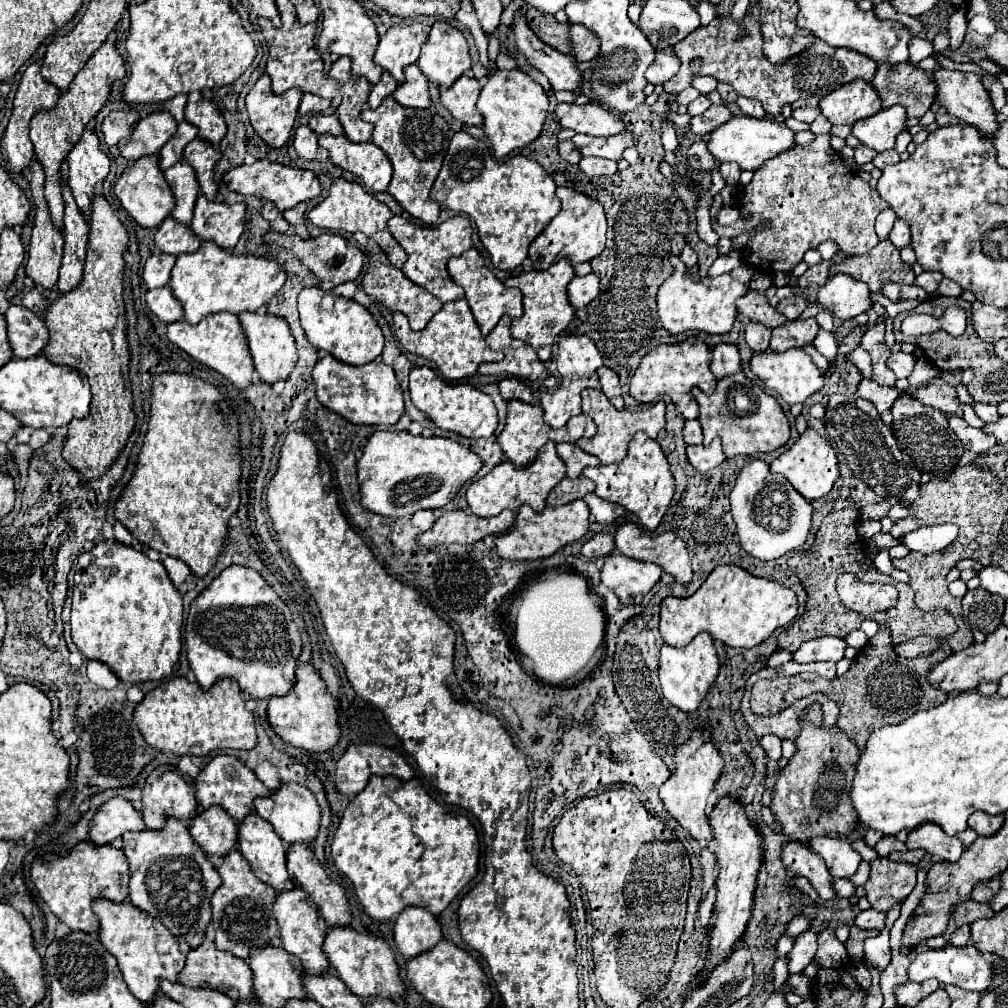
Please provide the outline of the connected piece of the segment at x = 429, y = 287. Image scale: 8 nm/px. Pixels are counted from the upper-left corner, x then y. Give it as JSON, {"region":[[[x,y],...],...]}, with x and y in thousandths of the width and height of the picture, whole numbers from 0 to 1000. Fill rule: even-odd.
{"region":[[[389,215],[385,219],[385,227],[389,231],[389,235],[401,245],[401,249],[405,251],[405,259],[399,265],[399,271],[413,283],[421,285],[423,289],[427,289],[429,293],[433,293],[438,301],[442,299],[452,299],[460,295],[458,285],[454,285],[444,269],[442,269],[442,261],[446,255],[454,255],[458,253],[462,247],[468,245],[468,223],[464,215],[448,215],[433,225],[425,225],[425,223],[413,223],[407,221],[399,215]]]}

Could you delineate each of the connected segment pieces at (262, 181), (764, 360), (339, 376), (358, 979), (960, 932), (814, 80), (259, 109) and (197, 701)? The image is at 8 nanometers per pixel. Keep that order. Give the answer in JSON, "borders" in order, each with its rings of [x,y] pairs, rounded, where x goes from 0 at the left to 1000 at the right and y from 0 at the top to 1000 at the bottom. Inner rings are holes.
{"borders":[[[[256,158],[250,164],[238,164],[238,166],[232,166],[230,170],[226,170],[222,174],[222,182],[234,191],[254,193],[254,195],[260,195],[264,199],[270,199],[276,205],[276,209],[280,209],[280,211],[284,209],[282,217],[294,227],[294,231],[300,237],[308,237],[308,231],[304,227],[304,201],[300,201],[300,199],[312,197],[319,191],[315,176],[310,170],[278,164],[278,162],[272,162],[268,158]]],[[[784,346],[780,350],[750,350],[744,358],[744,366],[750,370],[750,374],[766,388],[770,388],[782,402],[798,400],[806,390],[813,388],[817,382],[817,374],[813,366],[808,362],[806,354],[798,350],[796,346]]],[[[319,352],[312,364],[312,382],[315,398],[345,416],[351,422],[391,422],[401,410],[401,396],[391,366],[379,358],[369,358],[359,364],[343,362],[329,352]]],[[[333,920],[325,922],[323,934],[321,934],[321,943],[327,951],[327,957],[333,961],[335,969],[343,975],[343,979],[355,987],[355,989],[401,989],[403,977],[397,971],[395,957],[391,951],[391,943],[387,938],[379,932],[367,930],[367,928],[357,928],[349,920]]],[[[962,918],[950,920],[950,922],[944,926],[944,930],[942,930],[942,936],[944,936],[946,939],[960,938],[960,934],[962,934]]],[[[752,3],[746,7],[746,15],[738,17],[736,27],[730,21],[726,21],[724,15],[720,15],[720,17],[712,15],[702,27],[694,27],[692,31],[688,31],[681,39],[677,39],[669,47],[669,53],[675,57],[677,66],[659,84],[659,90],[675,92],[677,88],[685,86],[685,80],[690,72],[704,74],[704,76],[710,76],[712,80],[724,82],[732,94],[754,100],[760,112],[774,114],[778,104],[784,104],[786,100],[790,100],[794,96],[810,94],[813,98],[819,92],[827,90],[829,86],[835,86],[847,78],[857,78],[857,80],[867,78],[871,64],[865,59],[859,59],[859,55],[851,55],[849,51],[823,47],[821,43],[815,43],[813,39],[808,41],[808,47],[804,47],[804,51],[798,51],[790,59],[784,59],[784,63],[776,63],[776,64],[768,66],[756,55],[756,35],[752,31]],[[736,27],[742,29],[742,35],[738,39],[730,39],[732,31]],[[688,59],[696,61],[696,66],[692,70],[685,68],[685,63]]],[[[260,74],[246,90],[244,108],[248,122],[266,146],[276,148],[288,138],[298,98],[300,90],[296,90],[294,86],[284,90],[282,94],[272,94],[266,74]]],[[[173,672],[169,676],[161,678],[161,684],[151,684],[145,688],[143,695],[135,699],[133,715],[137,717],[137,723],[141,723],[141,729],[149,741],[163,747],[173,747],[177,751],[181,749],[194,749],[202,751],[214,743],[250,743],[254,741],[254,721],[252,721],[252,709],[244,703],[244,695],[238,688],[236,678],[232,674],[220,674],[216,676],[208,686],[200,686],[196,678],[188,678],[183,672]]]]}

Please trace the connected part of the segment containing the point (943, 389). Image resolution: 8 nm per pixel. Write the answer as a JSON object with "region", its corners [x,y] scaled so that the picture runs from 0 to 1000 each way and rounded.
{"region":[[[931,376],[925,382],[919,382],[917,386],[911,388],[909,394],[917,402],[933,406],[935,410],[938,410],[938,414],[942,414],[942,412],[954,414],[954,404],[950,400],[948,386],[944,382],[940,382],[937,376]]]}

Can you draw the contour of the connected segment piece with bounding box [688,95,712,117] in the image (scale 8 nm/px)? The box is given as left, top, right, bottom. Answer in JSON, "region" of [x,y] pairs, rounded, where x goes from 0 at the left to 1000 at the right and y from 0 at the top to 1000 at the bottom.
{"region":[[[694,94],[690,100],[687,100],[687,102],[683,104],[683,114],[687,114],[687,116],[688,116],[688,114],[696,114],[704,104],[706,104],[706,102],[704,102],[698,94]]]}

